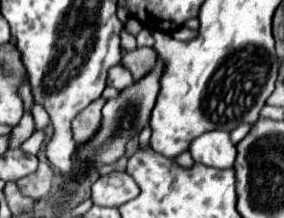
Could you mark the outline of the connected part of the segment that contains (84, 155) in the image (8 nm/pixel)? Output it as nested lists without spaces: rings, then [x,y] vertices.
[[[158,56],[156,64],[152,66],[152,70],[146,76],[142,76],[140,80],[134,80],[134,84],[130,84],[124,90],[120,90],[120,94],[116,98],[106,100],[106,104],[102,108],[100,128],[94,132],[94,136],[90,140],[80,144],[74,150],[74,154],[72,154],[72,172],[70,172],[70,180],[68,180],[70,186],[74,186],[74,182],[78,182],[80,178],[86,178],[90,168],[98,170],[100,166],[114,164],[114,162],[118,162],[124,156],[128,140],[138,136],[142,132],[142,128],[148,126],[150,112],[152,112],[156,96],[160,92],[162,72],[164,72],[164,60]]]

